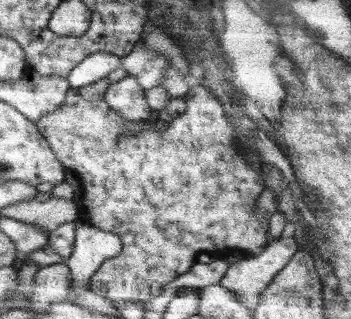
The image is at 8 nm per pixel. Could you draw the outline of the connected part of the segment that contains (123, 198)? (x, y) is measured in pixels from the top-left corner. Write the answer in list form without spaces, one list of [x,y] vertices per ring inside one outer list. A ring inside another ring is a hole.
[[[203,82],[200,85],[189,88],[184,97],[190,98],[190,110],[182,114],[182,126],[180,126],[180,130],[176,126],[176,128],[166,127],[161,131],[148,129],[138,134],[130,134],[124,130],[125,124],[130,120],[123,117],[113,108],[110,108],[104,98],[99,101],[88,100],[80,96],[75,87],[68,89],[65,101],[54,112],[45,114],[44,117],[34,122],[40,134],[43,134],[43,137],[48,141],[56,158],[59,159],[63,166],[71,169],[75,177],[80,181],[83,193],[80,198],[75,199],[78,214],[80,215],[78,221],[100,230],[114,232],[122,240],[122,250],[116,256],[107,258],[103,262],[102,267],[93,274],[90,281],[90,292],[104,296],[104,298],[108,298],[111,302],[132,301],[140,303],[146,302],[150,298],[156,298],[156,295],[160,294],[163,286],[190,271],[192,266],[197,264],[198,256],[203,252],[210,252],[216,259],[222,259],[231,250],[245,250],[250,257],[253,257],[260,254],[267,247],[268,220],[258,218],[256,210],[254,210],[256,198],[264,192],[262,190],[264,188],[264,180],[260,178],[260,174],[248,162],[244,162],[244,156],[242,156],[242,150],[240,150],[240,142],[236,140],[236,128],[224,116],[224,110],[222,110],[222,106],[220,106],[220,102],[218,102],[217,96],[209,82]]]

